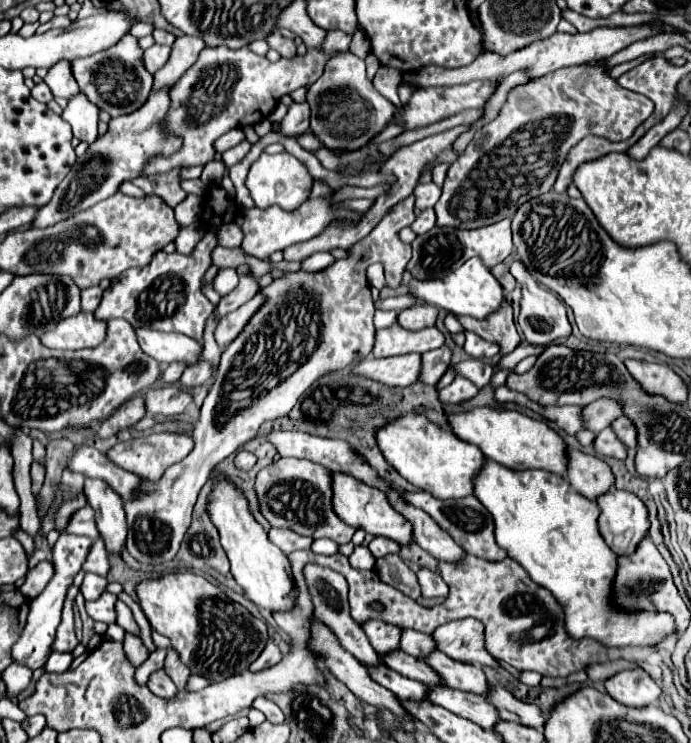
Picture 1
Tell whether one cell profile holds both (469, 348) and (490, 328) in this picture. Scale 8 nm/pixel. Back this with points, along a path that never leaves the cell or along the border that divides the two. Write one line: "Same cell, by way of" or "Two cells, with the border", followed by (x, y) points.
Two cells, with the border (464, 329), (477, 334), (485, 341), (499, 345), (499, 349), (501, 349), (499, 354)

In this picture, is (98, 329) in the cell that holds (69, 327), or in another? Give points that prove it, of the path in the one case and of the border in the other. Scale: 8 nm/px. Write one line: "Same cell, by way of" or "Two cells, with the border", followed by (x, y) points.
Same cell, by way of (83, 332)

